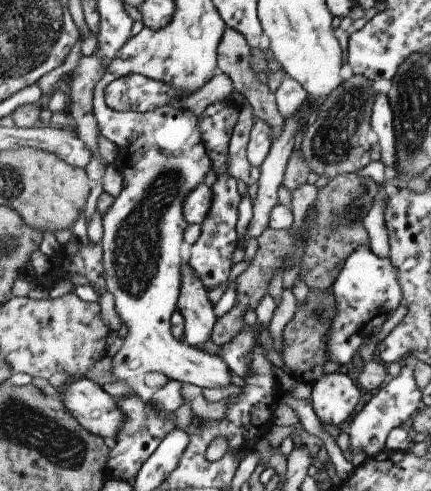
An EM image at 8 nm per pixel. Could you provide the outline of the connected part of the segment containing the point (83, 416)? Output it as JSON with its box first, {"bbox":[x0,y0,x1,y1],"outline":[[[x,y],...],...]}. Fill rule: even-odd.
{"bbox":[61,379,126,439],"outline":[[[78,379],[61,391],[68,411],[83,425],[100,437],[115,439],[126,423],[124,411],[108,391],[90,379]]]}

